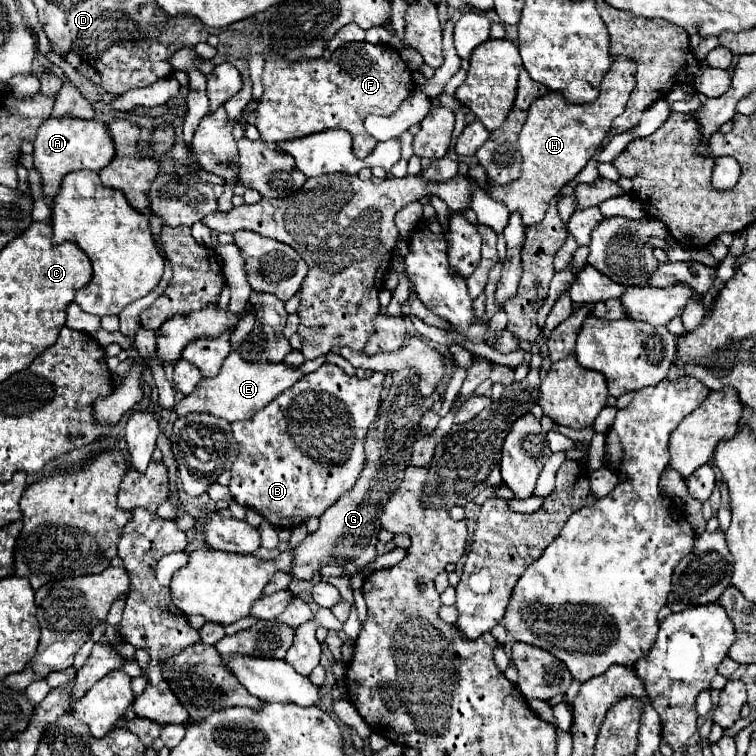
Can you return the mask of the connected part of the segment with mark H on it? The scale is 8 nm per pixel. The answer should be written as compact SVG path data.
M617 57L609 75L603 79L601 95L593 103L571 103L559 91L549 91L545 97L537 99L529 107L529 117L519 133L519 147L523 155L521 177L509 185L487 183L485 191L489 197L507 205L511 213L521 211L525 225L539 223L559 189L575 179L577 173L595 155L595 151L603 145L607 133L611 131L613 119L625 111L625 103L635 89L635 75L635 61Z

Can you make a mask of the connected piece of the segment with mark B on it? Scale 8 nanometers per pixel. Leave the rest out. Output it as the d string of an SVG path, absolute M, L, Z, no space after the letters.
M323 363L317 371L299 379L289 391L283 391L269 407L257 411L247 421L231 423L233 437L239 443L239 457L231 467L231 495L239 505L255 509L271 525L293 529L311 517L321 517L343 493L351 491L365 465L365 431L379 409L379 393L385 373L357 379L345 375L337 365Z

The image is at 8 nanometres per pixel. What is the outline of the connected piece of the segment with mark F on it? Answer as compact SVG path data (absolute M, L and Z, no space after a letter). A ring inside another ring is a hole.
M347 43L333 51L331 59L325 61L301 57L297 61L289 61L281 55L267 55L265 69L263 69L263 97L257 107L257 129L261 133L261 141L265 143L279 143L287 139L305 137L311 133L327 131L327 129L345 129L353 137L353 153L357 159L365 159L377 145L377 141L365 131L363 121L369 113L375 115L391 115L397 111L403 99L411 95L413 89L413 75L405 61L399 57L397 49L389 45L373 45L373 43Z

